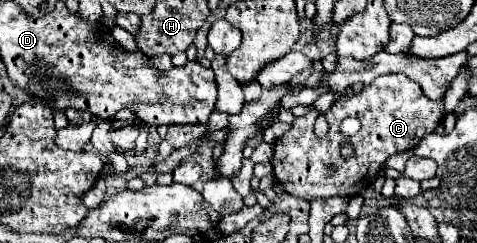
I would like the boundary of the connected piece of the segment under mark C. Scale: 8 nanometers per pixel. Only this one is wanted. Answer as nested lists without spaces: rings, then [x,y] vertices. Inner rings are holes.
[[[396,73],[374,79],[352,97],[338,97],[330,111],[326,111],[324,115],[330,123],[330,131],[326,137],[320,139],[314,135],[312,127],[316,115],[312,115],[310,111],[304,117],[296,117],[290,129],[274,143],[272,167],[276,181],[284,187],[286,193],[306,201],[360,195],[374,183],[376,175],[390,155],[414,149],[424,139],[424,135],[436,131],[436,127],[444,119],[444,99],[432,101],[424,95],[422,87],[416,81],[408,79],[402,73]],[[348,115],[360,119],[362,123],[362,129],[354,137],[346,137],[340,133],[340,121]],[[342,143],[350,143],[354,147],[354,155],[344,159],[340,153]],[[332,165],[336,167],[334,177],[330,177]]]

